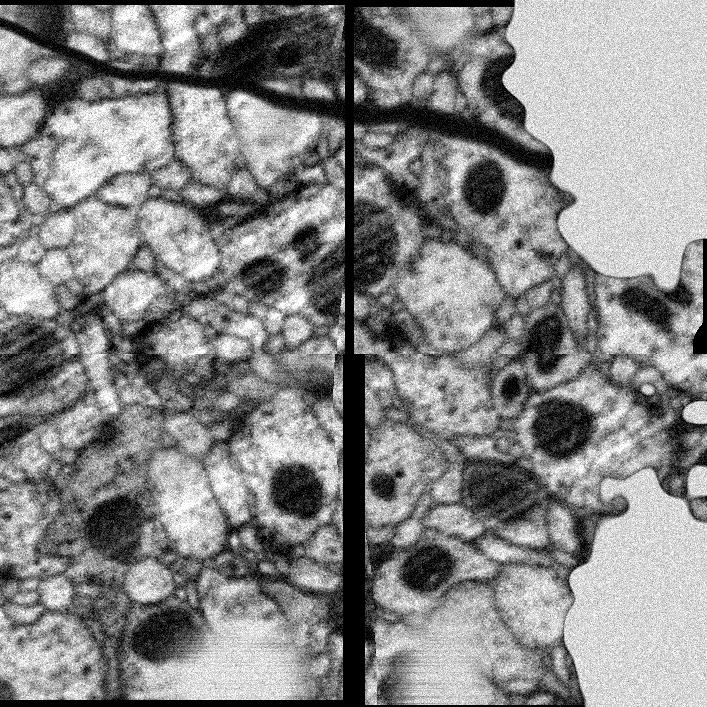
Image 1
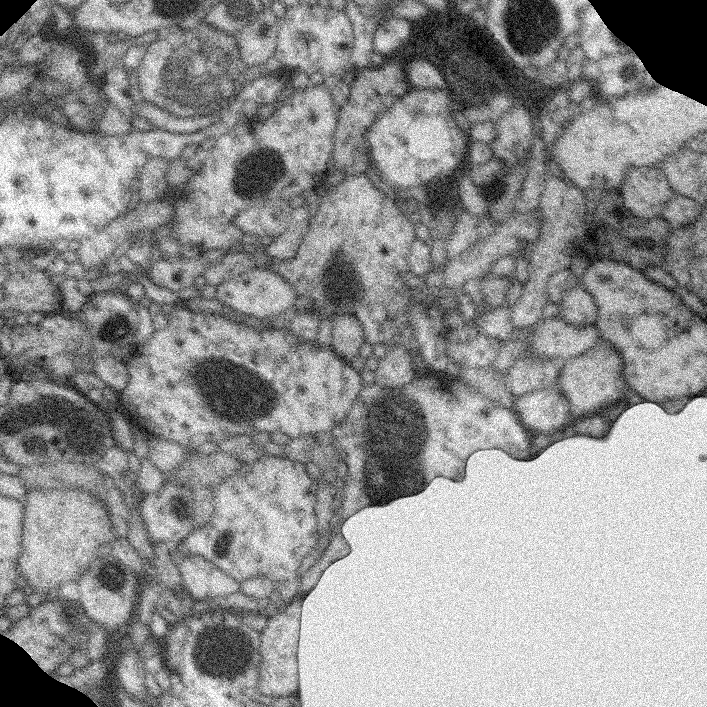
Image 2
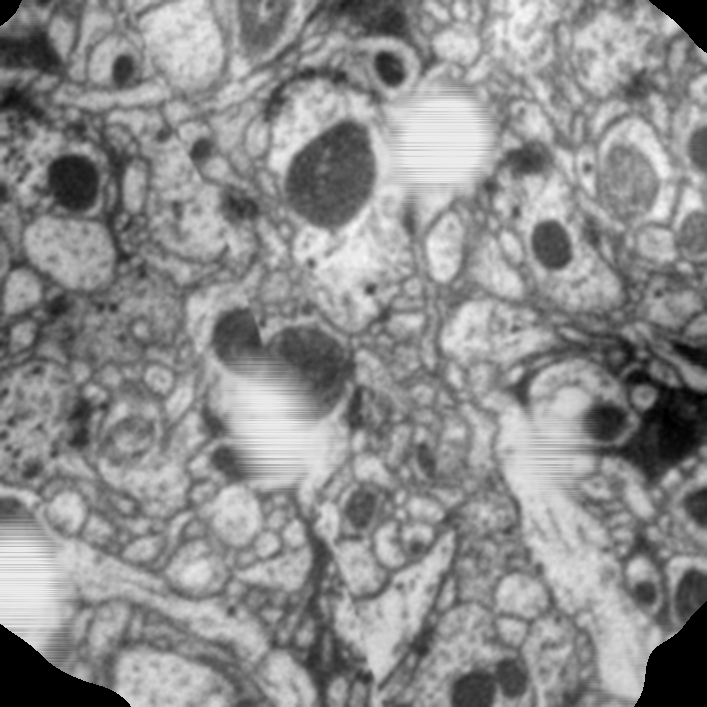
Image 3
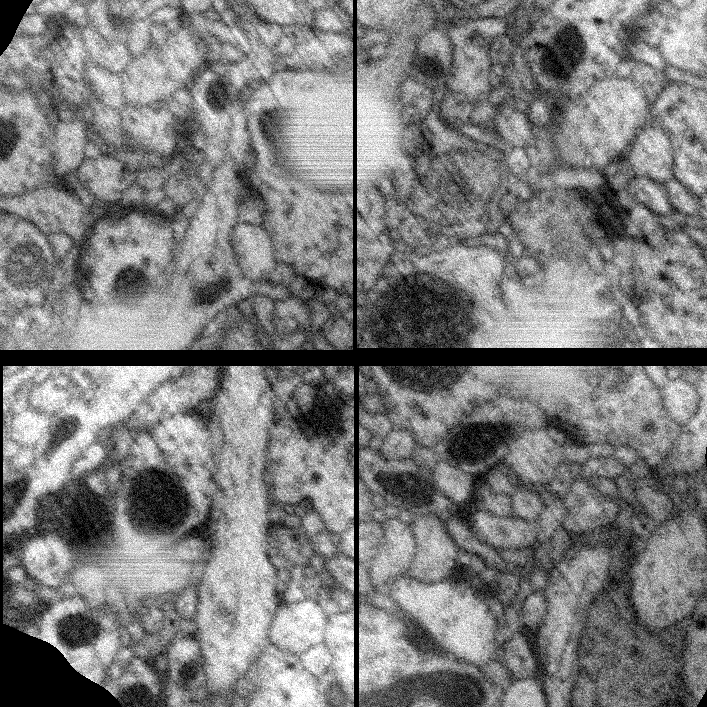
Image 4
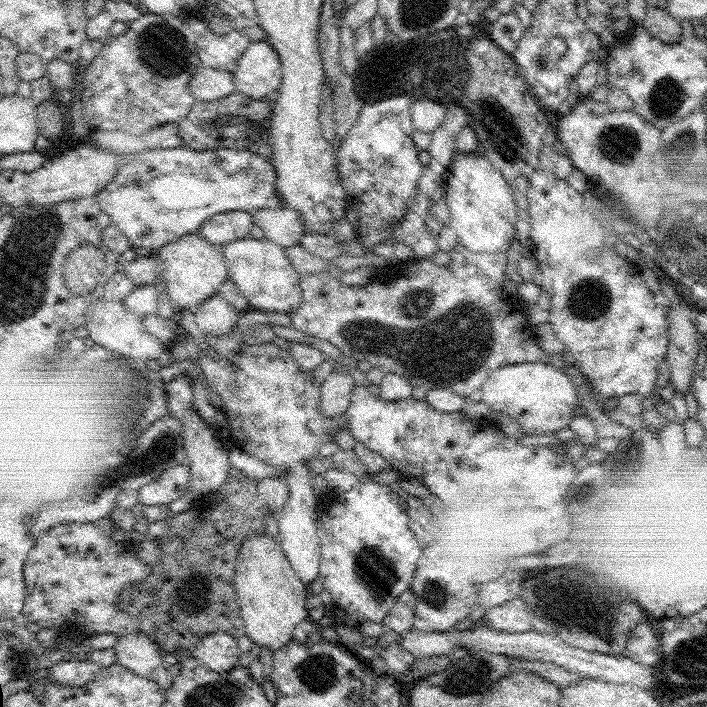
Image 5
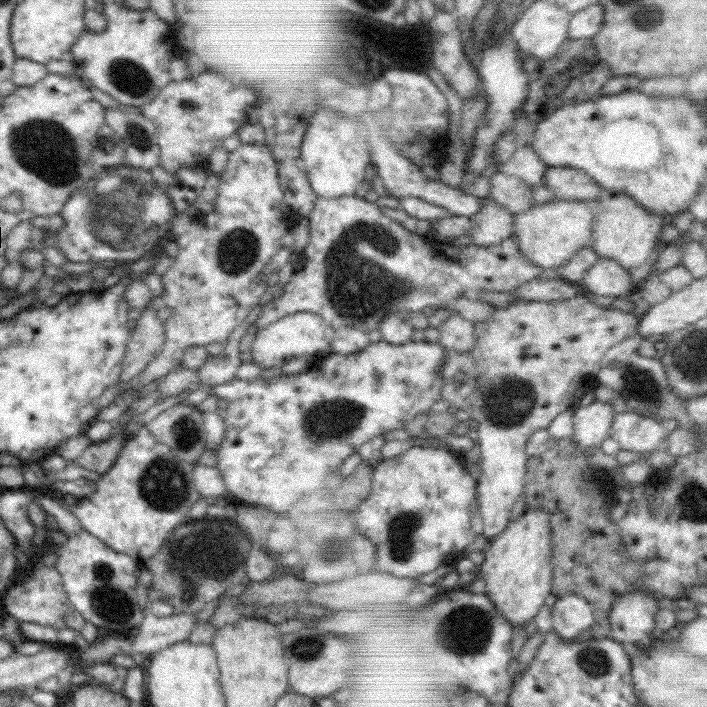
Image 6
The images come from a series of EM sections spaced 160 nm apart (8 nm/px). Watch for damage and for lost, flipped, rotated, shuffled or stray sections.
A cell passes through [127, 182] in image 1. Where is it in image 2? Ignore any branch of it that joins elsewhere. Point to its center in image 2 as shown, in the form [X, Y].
[576, 306]

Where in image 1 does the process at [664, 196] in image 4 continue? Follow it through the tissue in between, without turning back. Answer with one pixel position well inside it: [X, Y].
[56, 594]

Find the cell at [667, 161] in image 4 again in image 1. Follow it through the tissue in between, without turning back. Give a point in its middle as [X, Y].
[149, 582]

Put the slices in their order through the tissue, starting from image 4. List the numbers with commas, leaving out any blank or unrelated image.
4, 3, 2, 6, 5, 1

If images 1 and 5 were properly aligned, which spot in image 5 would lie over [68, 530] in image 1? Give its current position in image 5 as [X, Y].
[140, 586]

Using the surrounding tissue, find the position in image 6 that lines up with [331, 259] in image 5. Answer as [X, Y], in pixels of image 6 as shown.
[472, 219]

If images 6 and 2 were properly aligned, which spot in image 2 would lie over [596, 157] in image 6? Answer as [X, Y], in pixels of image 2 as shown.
[618, 314]

